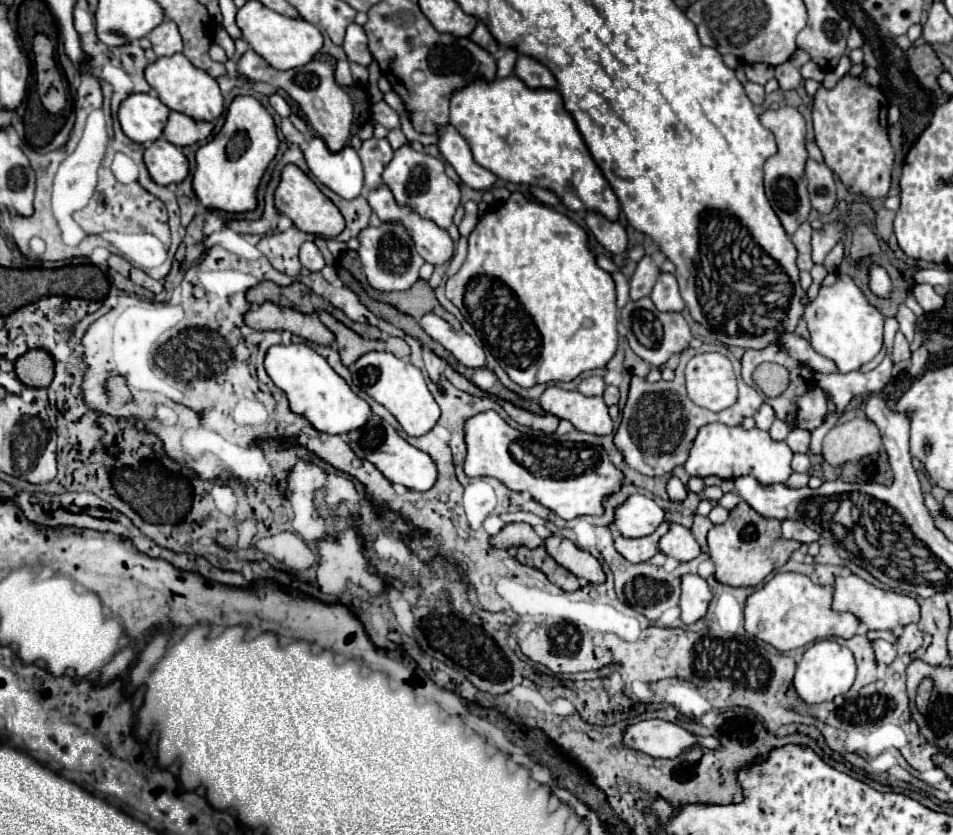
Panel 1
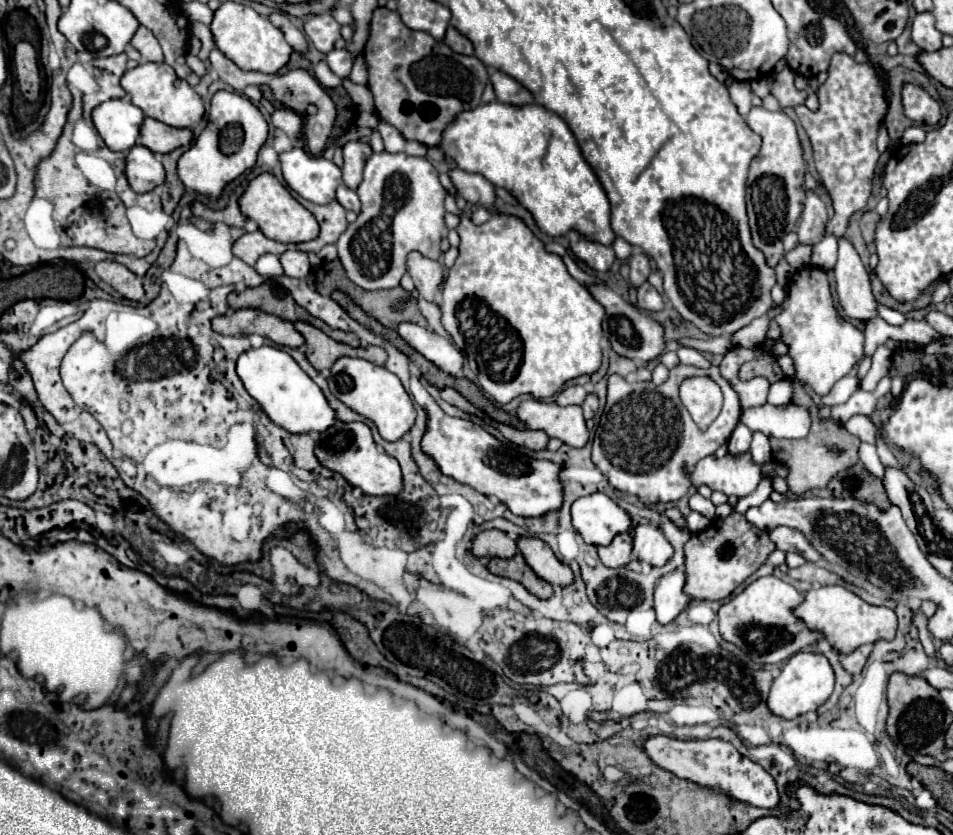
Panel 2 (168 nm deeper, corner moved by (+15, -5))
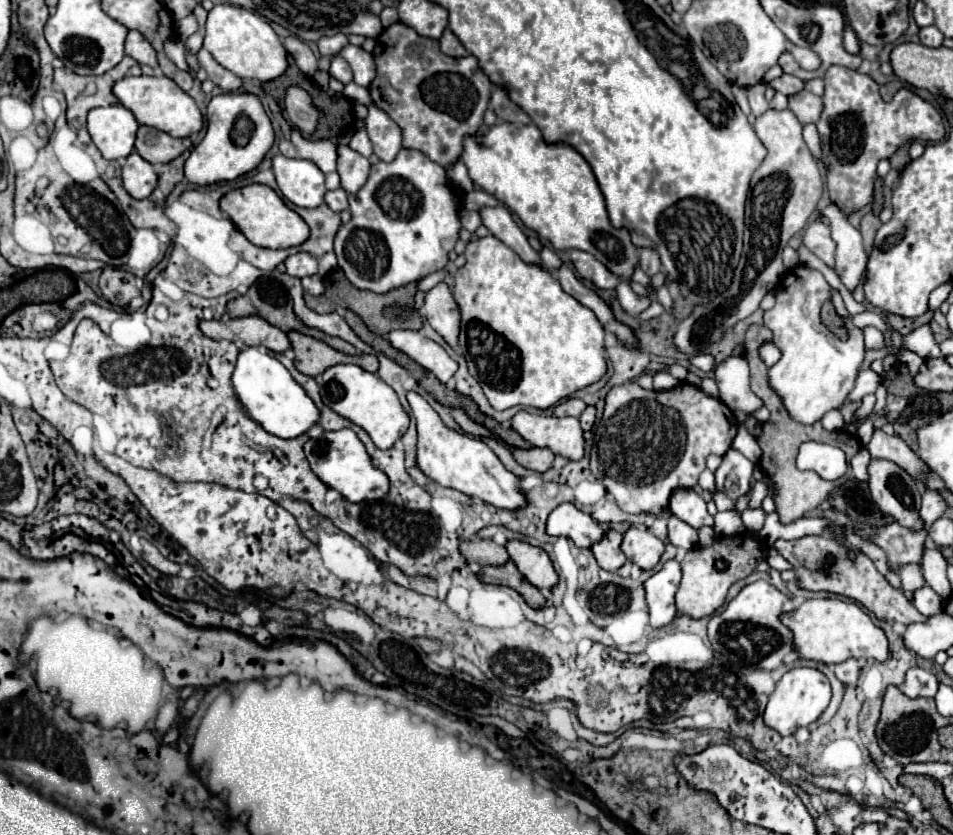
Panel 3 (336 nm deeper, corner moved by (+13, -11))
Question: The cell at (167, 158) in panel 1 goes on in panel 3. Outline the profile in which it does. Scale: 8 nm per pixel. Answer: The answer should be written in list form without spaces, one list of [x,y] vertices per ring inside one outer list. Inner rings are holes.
[[[132,152],[126,158],[126,162],[122,166],[122,180],[124,180],[126,192],[132,198],[138,198],[138,200],[148,198],[152,194],[152,190],[156,188],[156,184],[158,184],[158,176],[156,176],[152,164],[146,162],[136,152]]]

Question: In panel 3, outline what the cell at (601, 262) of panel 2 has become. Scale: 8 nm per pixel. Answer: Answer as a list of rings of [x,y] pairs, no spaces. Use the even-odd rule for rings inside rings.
[[[572,250],[570,252],[572,264],[578,270],[578,274],[586,280],[592,280],[598,288],[606,290],[606,288],[616,288],[620,278],[616,274],[612,274],[602,262],[598,262],[592,254],[582,252],[582,250]]]

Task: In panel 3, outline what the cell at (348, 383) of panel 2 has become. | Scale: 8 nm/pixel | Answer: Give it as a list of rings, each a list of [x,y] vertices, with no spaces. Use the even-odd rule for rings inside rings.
[[[336,364],[318,376],[318,384],[324,404],[350,422],[362,426],[378,448],[386,450],[394,446],[394,442],[400,440],[408,430],[410,416],[404,412],[394,388],[388,386],[378,374],[366,372],[364,368],[352,364]]]

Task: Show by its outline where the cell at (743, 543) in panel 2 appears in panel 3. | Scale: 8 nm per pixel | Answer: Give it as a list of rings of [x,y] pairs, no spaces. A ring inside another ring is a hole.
[[[748,532],[736,536],[716,536],[710,546],[696,546],[688,550],[684,560],[680,562],[682,582],[676,592],[678,614],[686,614],[692,618],[712,616],[724,604],[730,586],[750,576],[762,560],[764,560],[762,542]]]

